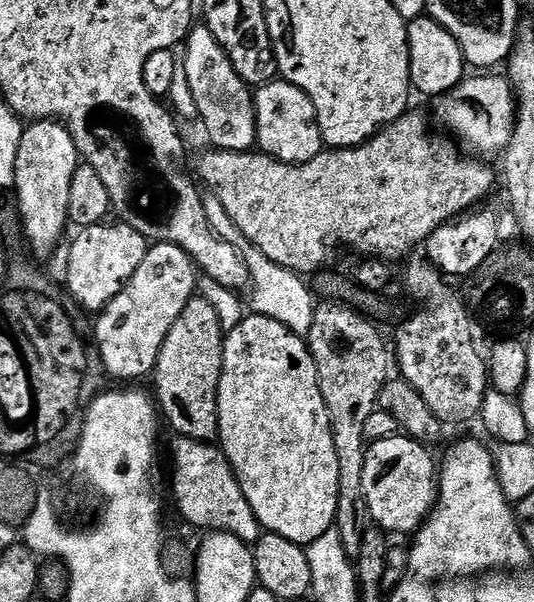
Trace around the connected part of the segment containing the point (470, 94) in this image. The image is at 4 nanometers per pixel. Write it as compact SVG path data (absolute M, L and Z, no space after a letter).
M478 73L475 79L463 78L458 86L437 100L438 108L434 115L438 123L467 152L478 157L486 155L501 156L511 146L510 138L514 133L516 96L510 80L498 73Z

